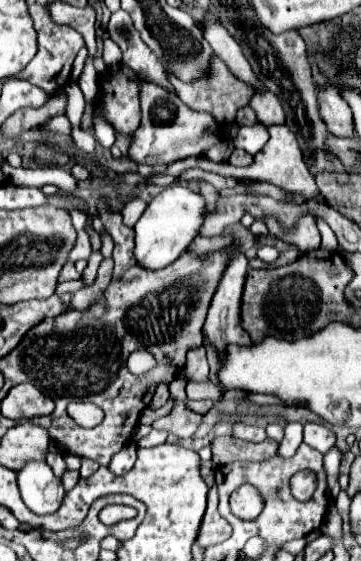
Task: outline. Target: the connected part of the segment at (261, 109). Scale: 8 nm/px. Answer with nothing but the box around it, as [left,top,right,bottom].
[251,92,285,126]

